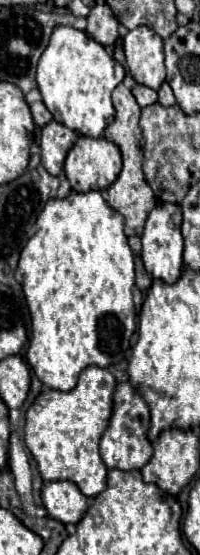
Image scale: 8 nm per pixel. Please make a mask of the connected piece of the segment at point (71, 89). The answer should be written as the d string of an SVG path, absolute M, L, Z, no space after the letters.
M58 26L52 32L50 44L38 62L38 90L54 120L70 130L100 138L108 124L114 120L114 106L110 100L112 90L122 82L124 68L86 32L72 26Z

